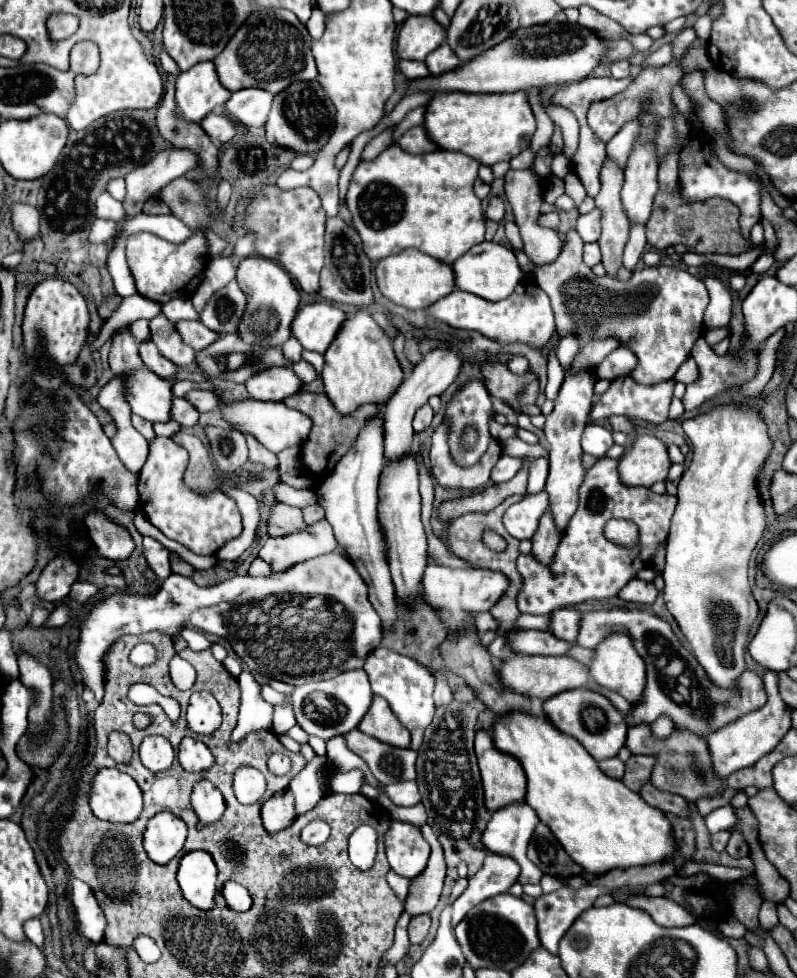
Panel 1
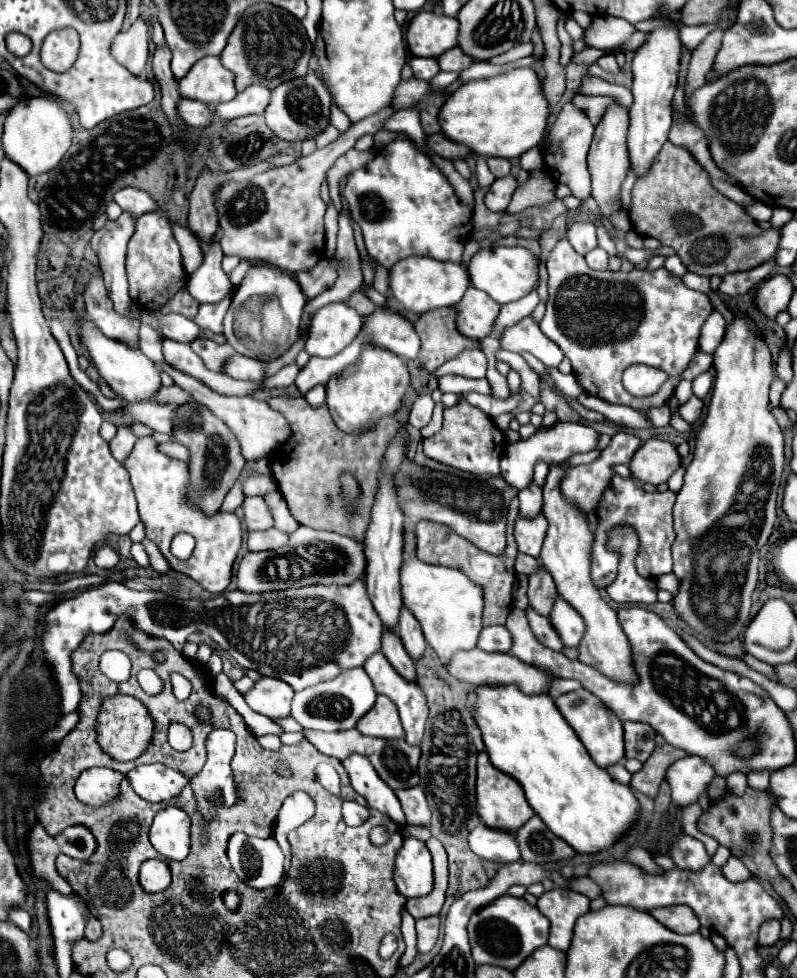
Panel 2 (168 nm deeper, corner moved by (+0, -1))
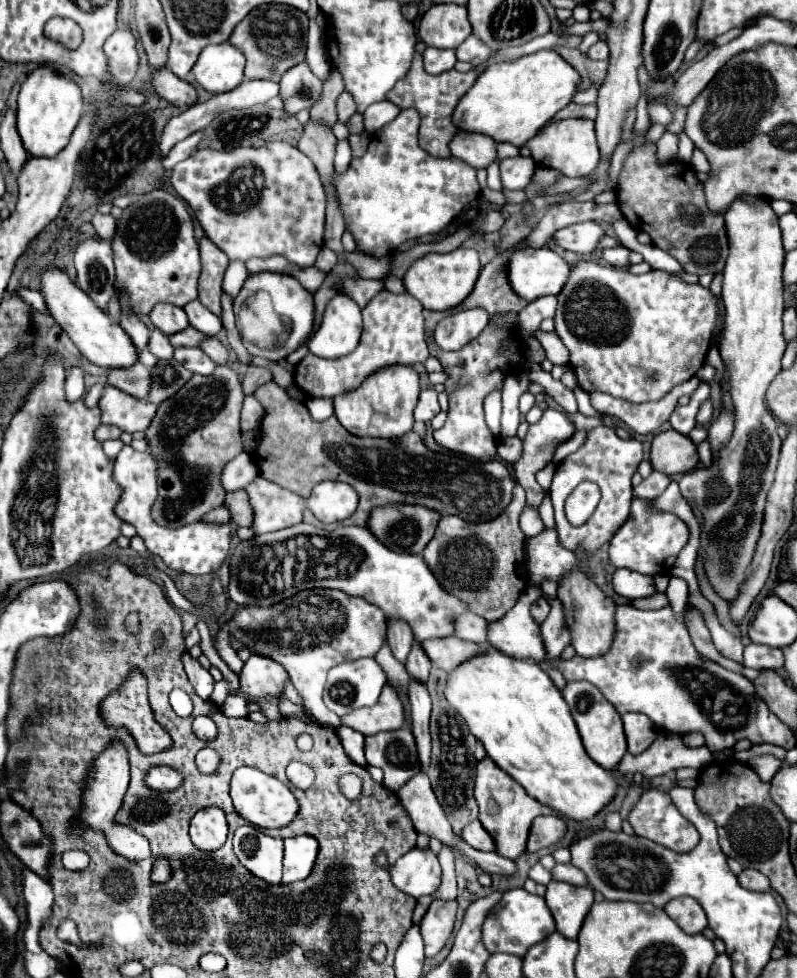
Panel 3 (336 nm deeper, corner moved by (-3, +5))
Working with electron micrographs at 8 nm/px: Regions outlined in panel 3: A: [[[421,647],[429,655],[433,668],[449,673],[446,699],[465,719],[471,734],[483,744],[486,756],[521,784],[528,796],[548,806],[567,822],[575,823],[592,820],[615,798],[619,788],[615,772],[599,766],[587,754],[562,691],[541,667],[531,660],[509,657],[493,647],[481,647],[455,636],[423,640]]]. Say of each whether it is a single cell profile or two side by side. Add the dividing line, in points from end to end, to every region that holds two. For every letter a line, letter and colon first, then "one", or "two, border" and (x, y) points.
A: two, border (485, 647), (479, 654), (461, 663), (449, 673)

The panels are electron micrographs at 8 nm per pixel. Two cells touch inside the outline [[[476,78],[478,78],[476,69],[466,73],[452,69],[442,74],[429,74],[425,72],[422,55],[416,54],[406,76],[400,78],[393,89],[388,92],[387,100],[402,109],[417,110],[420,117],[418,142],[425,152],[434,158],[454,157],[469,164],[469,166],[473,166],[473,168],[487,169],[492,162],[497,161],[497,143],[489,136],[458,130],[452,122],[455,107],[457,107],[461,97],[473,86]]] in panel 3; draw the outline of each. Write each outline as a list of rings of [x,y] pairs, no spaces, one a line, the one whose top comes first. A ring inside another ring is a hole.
[[[416,54],[406,76],[400,78],[388,92],[387,100],[402,109],[417,110],[420,117],[419,145],[434,158],[447,159],[452,157],[449,141],[454,133],[458,132],[458,128],[452,122],[453,111],[461,97],[473,86],[476,78],[478,78],[476,69],[466,73],[452,69],[442,74],[429,74],[425,72],[422,55]]]
[[[462,130],[454,133],[449,141],[452,157],[476,169],[487,169],[497,161],[496,146],[497,143],[489,136]]]

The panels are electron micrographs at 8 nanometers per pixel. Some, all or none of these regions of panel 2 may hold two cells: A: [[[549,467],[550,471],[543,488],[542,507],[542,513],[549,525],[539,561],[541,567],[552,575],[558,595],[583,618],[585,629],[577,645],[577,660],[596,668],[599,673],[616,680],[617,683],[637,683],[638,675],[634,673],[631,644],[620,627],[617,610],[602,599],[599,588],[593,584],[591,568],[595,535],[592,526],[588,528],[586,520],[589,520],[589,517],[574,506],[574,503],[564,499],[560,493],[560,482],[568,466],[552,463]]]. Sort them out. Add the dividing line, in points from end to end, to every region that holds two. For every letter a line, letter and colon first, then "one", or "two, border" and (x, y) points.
A: one

